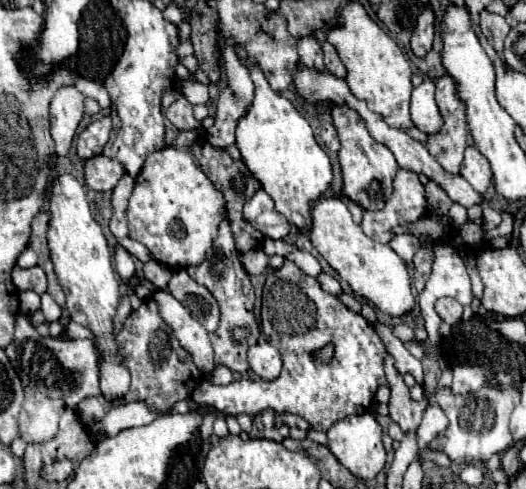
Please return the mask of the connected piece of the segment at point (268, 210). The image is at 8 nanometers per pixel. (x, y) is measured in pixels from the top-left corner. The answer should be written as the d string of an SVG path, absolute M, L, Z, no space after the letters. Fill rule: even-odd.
M257 190L255 196L245 204L243 216L247 222L251 222L263 236L281 240L289 234L291 224L287 218L275 210L275 204L271 196L265 190Z

